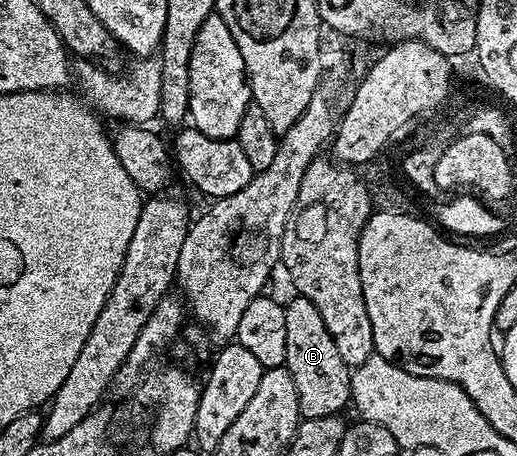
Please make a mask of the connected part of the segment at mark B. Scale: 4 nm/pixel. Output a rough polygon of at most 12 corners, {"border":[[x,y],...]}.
{"border":[[312,300],[285,303],[285,367],[302,418],[351,405],[340,360]]}

